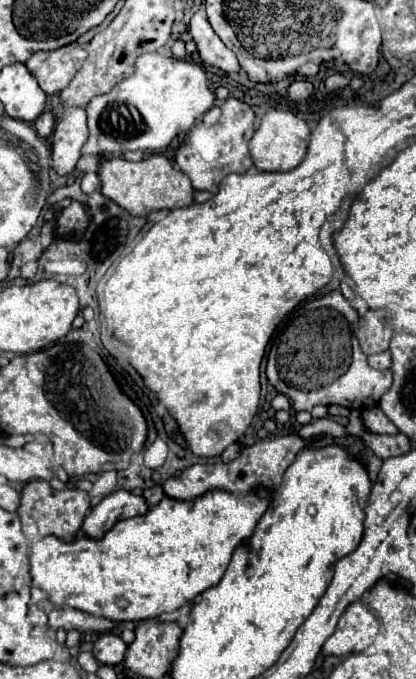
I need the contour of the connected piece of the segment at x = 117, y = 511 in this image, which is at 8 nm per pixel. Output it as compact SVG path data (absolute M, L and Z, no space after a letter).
M119 489L103 497L103 501L95 509L91 509L91 513L83 521L81 531L91 539L101 539L117 521L143 515L147 509L149 507L141 495Z

